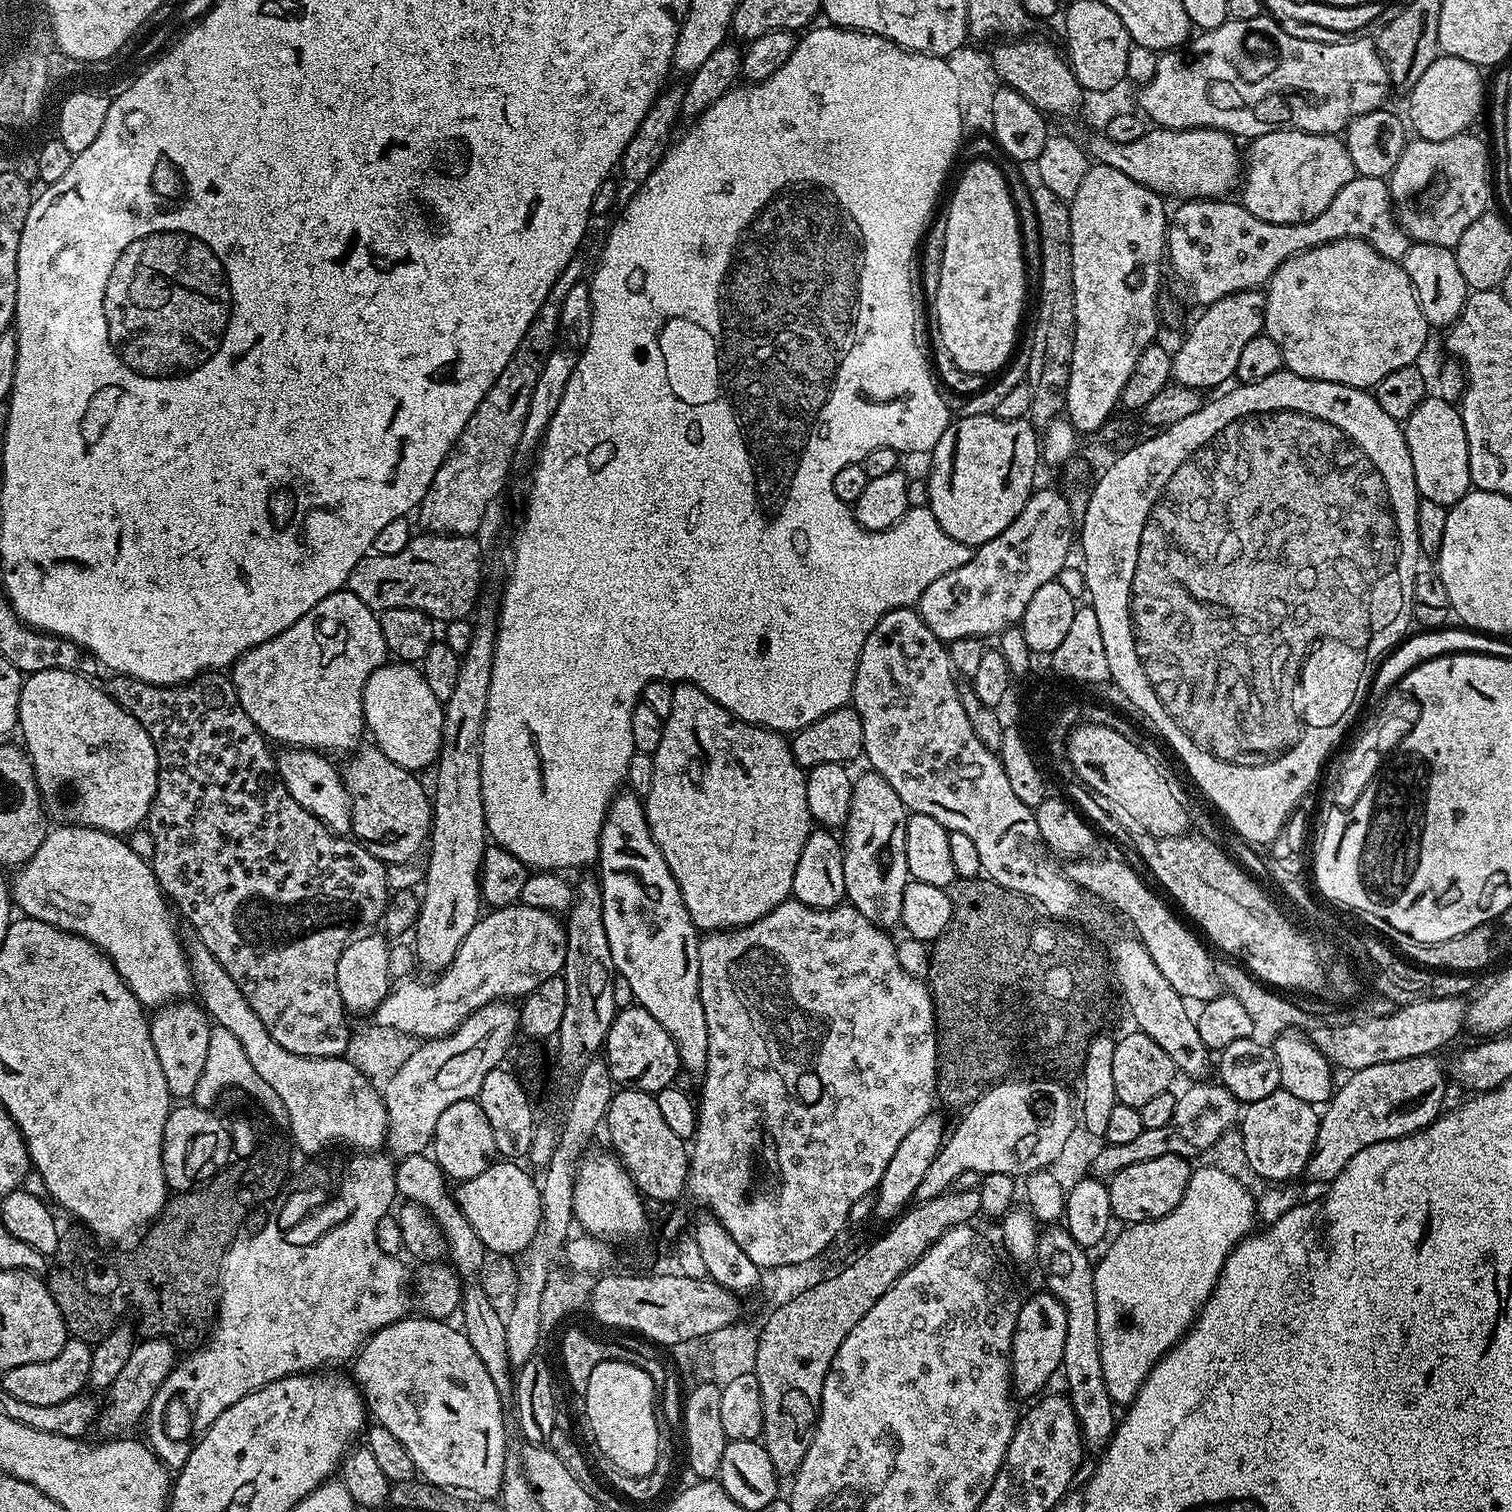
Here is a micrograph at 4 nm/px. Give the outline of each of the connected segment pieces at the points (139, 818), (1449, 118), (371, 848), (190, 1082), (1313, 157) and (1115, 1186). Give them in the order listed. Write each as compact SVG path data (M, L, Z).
M42 670L31 673L20 686L18 732L19 735L24 735L22 744L32 760L32 769L38 782L40 800L44 804L44 810L49 821L56 820L52 822L57 825L77 824L83 828L97 828L113 834L128 834L124 832L132 832L139 824L141 827L147 821L148 811L158 786L158 754L154 750L154 742L148 737L147 728L143 728L119 702L113 700L101 685L99 688L96 682L93 682L89 677L81 676L79 672L71 672L70 670Z
M1437 55L1415 86L1409 89L1406 118L1411 131L1413 128L1413 133L1426 141L1445 141L1463 135L1484 110L1486 82L1483 82L1482 75L1484 74L1479 65L1462 58Z
M361 747L347 760L342 775L352 807L351 835L383 864L413 863L416 855L425 851L432 831L429 789L420 785L421 777L417 773L408 772L398 762L390 762L378 747Z
M173 1002L163 1008L155 1009L150 1020L150 1038L154 1042L154 1054L158 1054L158 1063L162 1065L162 1074L166 1077L168 1093L177 1101L184 1102L192 1097L198 1086L198 1078L202 1078L202 1070L206 1070L206 1049L210 1046L210 1034L213 1025L210 1017L199 1003Z
M1280 126L1255 137L1249 144L1252 145L1246 148L1246 163L1242 168L1242 203L1254 218L1262 218L1262 222L1310 222L1357 175L1343 139L1336 134L1301 132L1299 128Z
M1163 1156L1139 1160L1118 1170L1107 1181L1113 1217L1129 1225L1157 1220L1170 1214L1170 1210L1174 1210L1174 1206L1178 1206L1186 1194L1186 1186L1194 1171L1193 1165L1188 1164L1191 1163L1182 1156Z

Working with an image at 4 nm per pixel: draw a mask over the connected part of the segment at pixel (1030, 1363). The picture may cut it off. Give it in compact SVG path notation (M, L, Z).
M1040 1290L1021 1303L1012 1339L1012 1387L1017 1397L1035 1397L1041 1391L1039 1388L1061 1371L1065 1337L1066 1310L1058 1298L1047 1290Z

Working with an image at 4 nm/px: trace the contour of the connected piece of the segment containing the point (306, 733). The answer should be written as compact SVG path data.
M341 590L322 598L314 610L302 614L302 618L298 618L294 626L282 630L282 634L239 656L230 669L230 679L242 710L250 714L250 722L254 722L269 741L277 740L280 746L314 748L325 754L348 754L359 749L360 739L366 736L362 706L366 678L389 660L390 653L386 638L382 638L377 613L367 608L353 592Z

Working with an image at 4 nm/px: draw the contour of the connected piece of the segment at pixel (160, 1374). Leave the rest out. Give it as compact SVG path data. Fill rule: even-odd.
M144 1338L133 1347L126 1366L122 1366L118 1378L106 1389L109 1408L101 1407L98 1412L98 1429L104 1438L120 1438L144 1418L154 1394L158 1394L158 1386L166 1382L172 1369L178 1363L177 1349L168 1338Z

